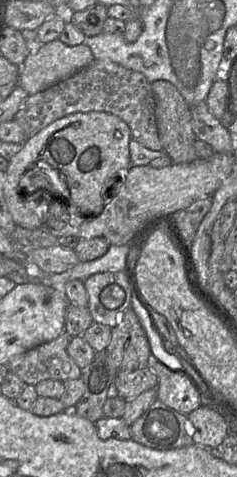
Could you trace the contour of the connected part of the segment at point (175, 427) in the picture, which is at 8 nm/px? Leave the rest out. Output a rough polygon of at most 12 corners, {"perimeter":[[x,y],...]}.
{"perimeter":[[154,401],[130,425],[155,449],[194,444],[187,415]]}

